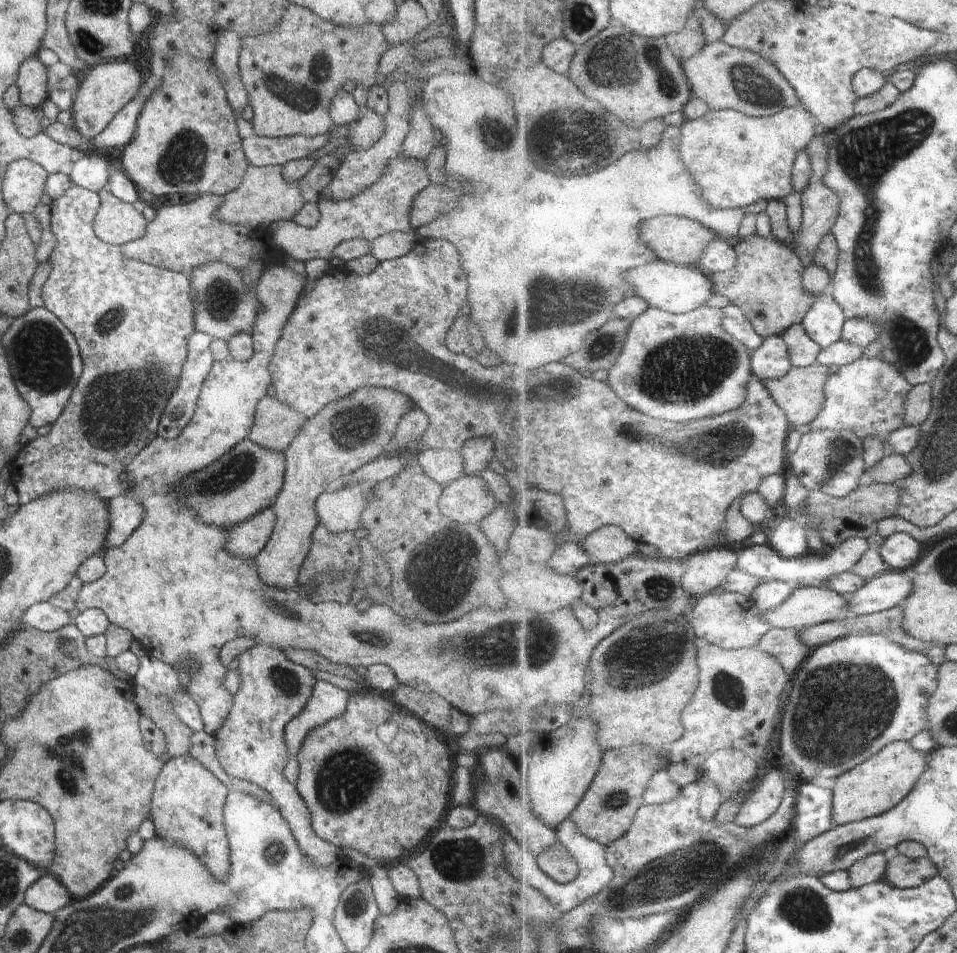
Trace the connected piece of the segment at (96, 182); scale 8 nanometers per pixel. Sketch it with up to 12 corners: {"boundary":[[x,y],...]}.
{"boundary":[[84,155],[67,168],[74,185],[99,193],[111,161]]}

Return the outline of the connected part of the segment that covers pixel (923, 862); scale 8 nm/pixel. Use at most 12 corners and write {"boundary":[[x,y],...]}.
{"boundary":[[898,855],[886,881],[913,889],[940,875],[928,858]]}

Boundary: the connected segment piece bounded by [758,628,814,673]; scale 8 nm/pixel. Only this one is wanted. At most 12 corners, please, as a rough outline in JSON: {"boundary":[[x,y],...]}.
{"boundary":[[774,628],[758,649],[797,672],[814,652],[801,632]]}

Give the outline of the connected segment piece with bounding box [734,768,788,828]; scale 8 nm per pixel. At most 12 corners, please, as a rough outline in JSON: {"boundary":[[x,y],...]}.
{"boundary":[[766,770],[735,821],[754,828],[770,821],[783,804],[787,780]]}

